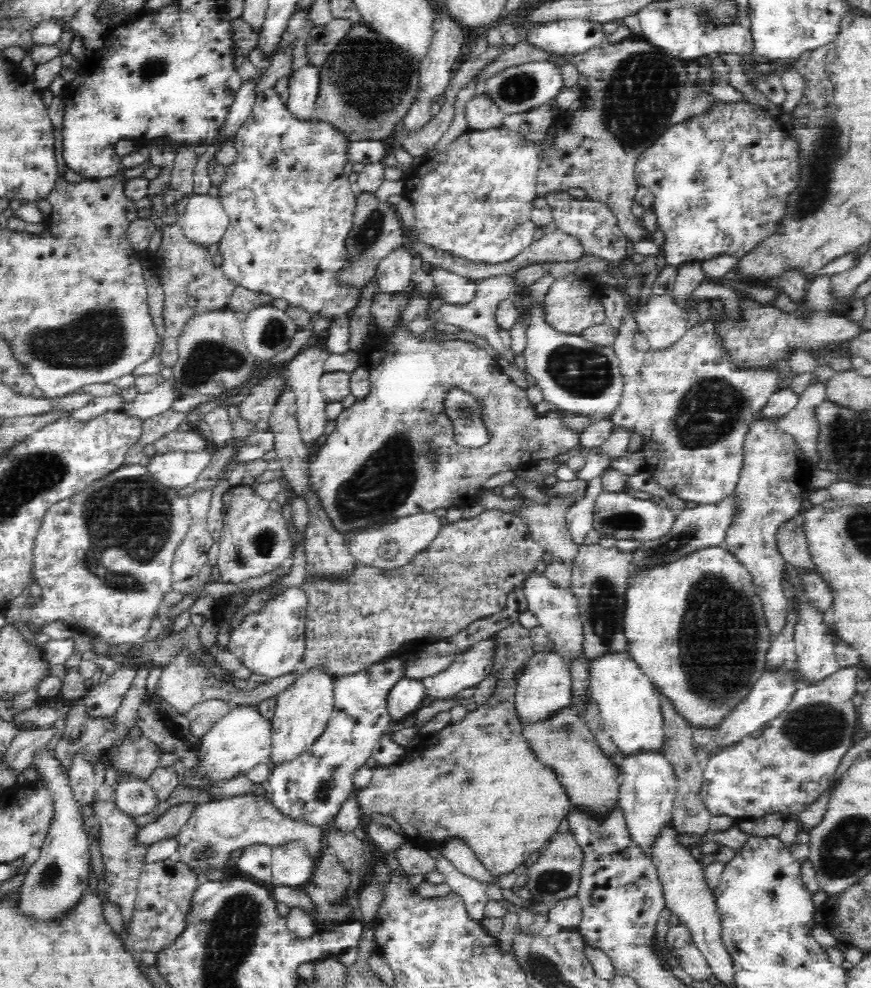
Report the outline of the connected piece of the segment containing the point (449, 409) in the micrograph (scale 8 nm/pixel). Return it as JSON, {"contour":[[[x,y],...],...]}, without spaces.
{"contour":[[[450,390],[446,394],[444,410],[454,423],[454,439],[466,448],[488,444],[489,434],[481,421],[481,406],[473,396],[463,390]]]}

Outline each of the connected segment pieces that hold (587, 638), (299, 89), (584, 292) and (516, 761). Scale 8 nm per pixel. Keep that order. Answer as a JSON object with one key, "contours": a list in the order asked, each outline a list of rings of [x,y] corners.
{"contours":[[[[600,544],[580,545],[579,556],[571,574],[571,592],[576,598],[583,626],[583,651],[588,662],[596,661],[605,655],[627,654],[627,638],[623,631],[623,612],[625,606],[626,580],[633,568],[634,552],[622,553],[616,549],[603,548]]],[[[309,65],[298,68],[288,77],[287,110],[299,120],[310,122],[315,118],[315,103],[319,92],[321,69]]],[[[566,273],[555,278],[554,284],[541,298],[542,321],[560,334],[575,334],[576,336],[581,335],[587,329],[607,323],[606,312],[602,304],[604,286],[597,283],[592,285],[594,282],[592,278],[592,275],[576,275],[576,273]]],[[[519,621],[513,622],[504,628],[504,630],[498,631],[493,636],[494,660],[492,662],[492,672],[489,673],[489,676],[495,680],[496,687],[488,702],[484,702],[482,706],[470,711],[462,722],[458,722],[458,724],[450,723],[448,726],[427,737],[420,736],[420,742],[418,742],[416,748],[409,750],[400,764],[390,766],[390,768],[373,768],[372,778],[368,785],[365,788],[356,790],[356,797],[358,797],[362,817],[367,816],[370,818],[373,813],[392,816],[400,825],[402,834],[406,835],[412,844],[426,850],[432,848],[440,849],[440,846],[443,845],[443,842],[448,837],[458,836],[474,851],[476,858],[482,862],[492,876],[504,876],[504,874],[514,872],[514,870],[516,870],[520,864],[524,864],[536,850],[540,850],[540,848],[547,843],[550,836],[556,832],[560,820],[563,820],[569,814],[570,802],[568,801],[568,796],[566,796],[566,793],[562,790],[562,786],[556,782],[554,772],[546,765],[538,762],[534,751],[529,747],[526,737],[522,734],[522,726],[515,711],[514,701],[518,684],[516,674],[524,668],[526,661],[530,660],[530,658],[536,654],[533,646],[534,643],[532,643],[530,639],[530,629],[522,626]]]]}

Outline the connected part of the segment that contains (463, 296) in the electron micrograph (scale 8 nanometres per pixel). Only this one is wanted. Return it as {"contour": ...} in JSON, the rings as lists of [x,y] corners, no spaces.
{"contour":[[[433,268],[429,274],[434,280],[437,296],[446,303],[464,306],[476,300],[477,281],[464,278],[443,268]]]}

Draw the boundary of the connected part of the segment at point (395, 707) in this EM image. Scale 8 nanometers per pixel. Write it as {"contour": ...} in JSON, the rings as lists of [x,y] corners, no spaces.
{"contour":[[[400,678],[390,690],[386,702],[388,712],[394,721],[404,720],[409,715],[415,714],[418,704],[424,698],[424,684],[421,680],[413,678]]]}

